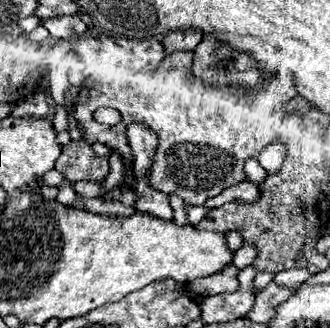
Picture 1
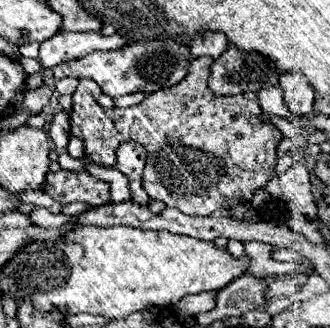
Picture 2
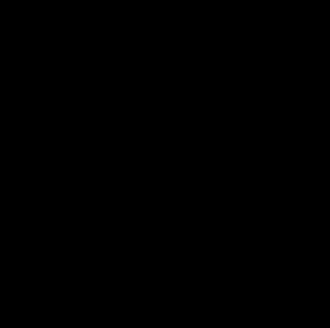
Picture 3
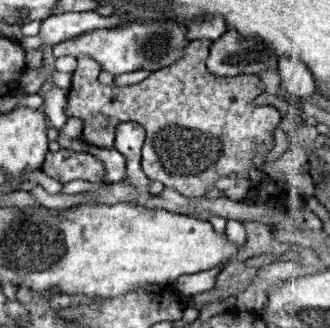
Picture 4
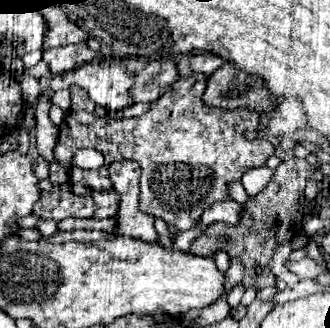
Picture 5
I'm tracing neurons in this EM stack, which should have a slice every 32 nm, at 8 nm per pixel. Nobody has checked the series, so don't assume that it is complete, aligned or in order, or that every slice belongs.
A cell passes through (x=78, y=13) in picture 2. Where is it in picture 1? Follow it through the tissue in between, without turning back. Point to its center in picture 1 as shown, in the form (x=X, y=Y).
(x=52, y=0)

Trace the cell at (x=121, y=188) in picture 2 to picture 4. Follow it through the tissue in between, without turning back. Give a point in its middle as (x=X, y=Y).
(x=114, y=162)

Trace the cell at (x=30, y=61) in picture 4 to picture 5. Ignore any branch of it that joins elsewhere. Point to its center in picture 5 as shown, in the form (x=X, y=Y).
(x=30, y=88)

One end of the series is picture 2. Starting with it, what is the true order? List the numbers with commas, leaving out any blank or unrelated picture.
2, 4, 5, 1

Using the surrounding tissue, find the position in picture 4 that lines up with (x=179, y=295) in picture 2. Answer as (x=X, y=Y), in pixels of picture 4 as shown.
(x=177, y=275)

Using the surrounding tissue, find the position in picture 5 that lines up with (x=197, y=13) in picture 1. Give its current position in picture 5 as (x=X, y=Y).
(x=216, y=41)

